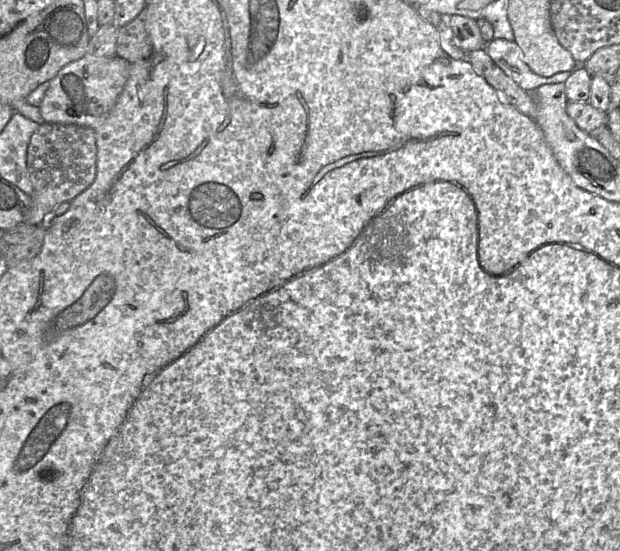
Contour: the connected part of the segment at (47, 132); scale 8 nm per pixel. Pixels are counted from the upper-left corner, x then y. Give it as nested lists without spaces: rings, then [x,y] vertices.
[[[44,122],[32,134],[27,148],[27,169],[33,185],[32,207],[23,223],[41,225],[47,230],[47,221],[56,206],[64,201],[71,202],[84,192],[95,180],[97,171],[97,147],[94,130],[75,124],[53,124]]]

